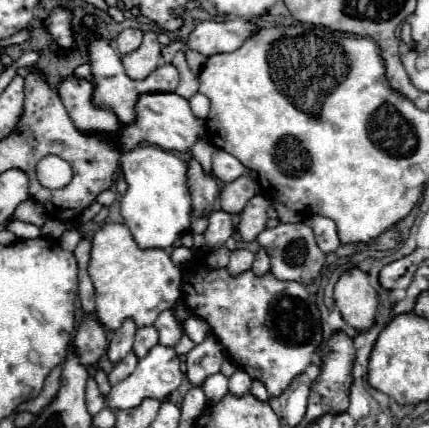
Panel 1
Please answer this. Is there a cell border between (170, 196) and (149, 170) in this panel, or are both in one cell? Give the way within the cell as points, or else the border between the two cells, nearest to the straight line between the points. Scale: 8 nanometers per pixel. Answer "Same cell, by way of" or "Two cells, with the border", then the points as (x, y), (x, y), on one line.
Same cell, by way of (158, 182)

